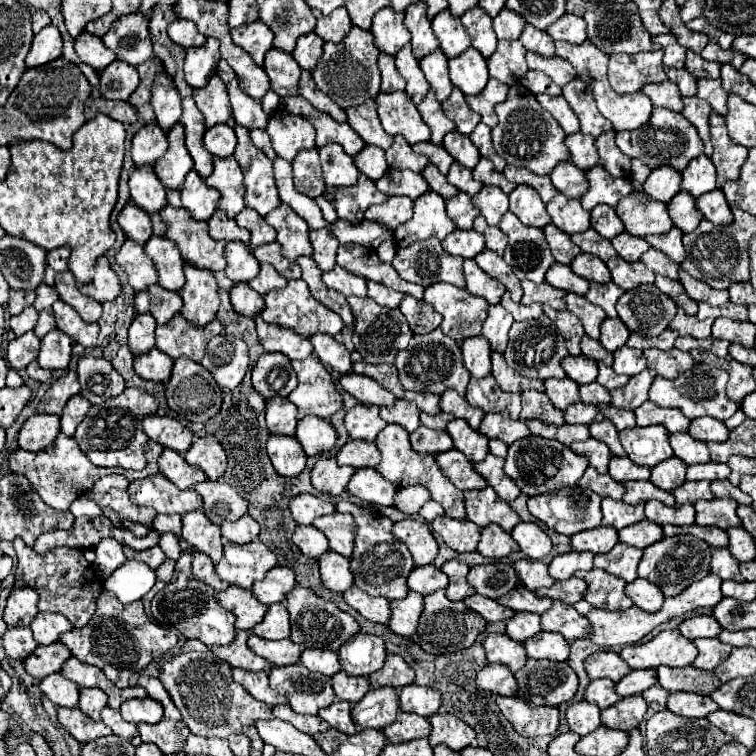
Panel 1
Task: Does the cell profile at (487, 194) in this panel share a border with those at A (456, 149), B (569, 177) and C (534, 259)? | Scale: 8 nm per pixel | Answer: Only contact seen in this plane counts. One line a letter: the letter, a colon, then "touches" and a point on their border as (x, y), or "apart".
A: apart
B: apart
C: touches (501, 218)

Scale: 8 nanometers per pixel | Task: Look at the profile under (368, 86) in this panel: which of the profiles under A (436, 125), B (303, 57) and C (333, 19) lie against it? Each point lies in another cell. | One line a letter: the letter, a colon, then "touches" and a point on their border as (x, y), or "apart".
A: apart
B: touches (319, 58)
C: touches (342, 39)

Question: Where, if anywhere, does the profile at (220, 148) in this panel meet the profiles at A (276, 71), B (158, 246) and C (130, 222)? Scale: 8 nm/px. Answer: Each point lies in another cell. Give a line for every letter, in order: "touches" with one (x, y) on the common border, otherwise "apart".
A: apart
B: apart
C: apart

